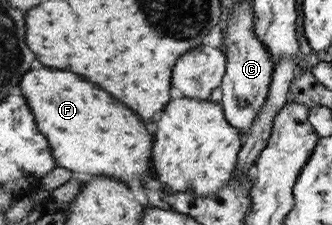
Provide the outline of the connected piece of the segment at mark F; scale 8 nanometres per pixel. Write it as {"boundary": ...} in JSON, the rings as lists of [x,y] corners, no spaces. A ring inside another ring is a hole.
{"boundary":[[[46,66],[42,70],[30,72],[25,78],[20,92],[29,100],[41,131],[49,137],[59,166],[73,171],[74,174],[80,172],[92,174],[94,177],[116,177],[121,178],[125,183],[130,182],[132,178],[137,178],[145,184],[144,176],[152,176],[156,180],[157,169],[153,163],[155,136],[150,134],[148,126],[132,108],[128,108],[124,102],[114,98],[110,92],[84,80],[76,72],[62,72]]]}

